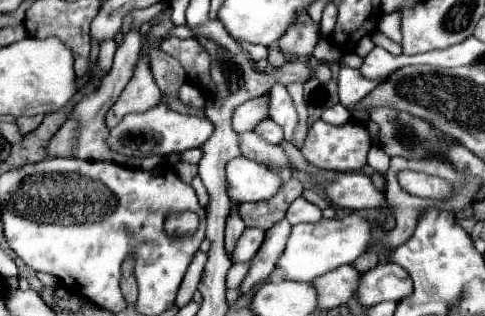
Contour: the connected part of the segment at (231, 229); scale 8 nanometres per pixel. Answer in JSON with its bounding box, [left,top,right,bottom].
[226,204,246,254]

